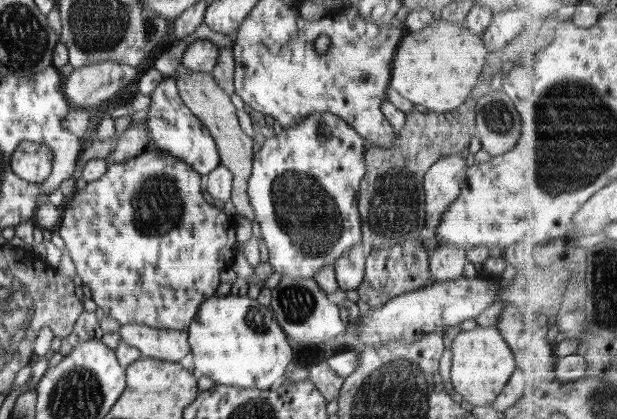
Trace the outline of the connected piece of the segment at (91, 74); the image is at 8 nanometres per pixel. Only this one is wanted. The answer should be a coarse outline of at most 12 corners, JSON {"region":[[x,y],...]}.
{"region":[[101,62],[64,80],[71,108],[98,108],[139,78],[128,65]]}

